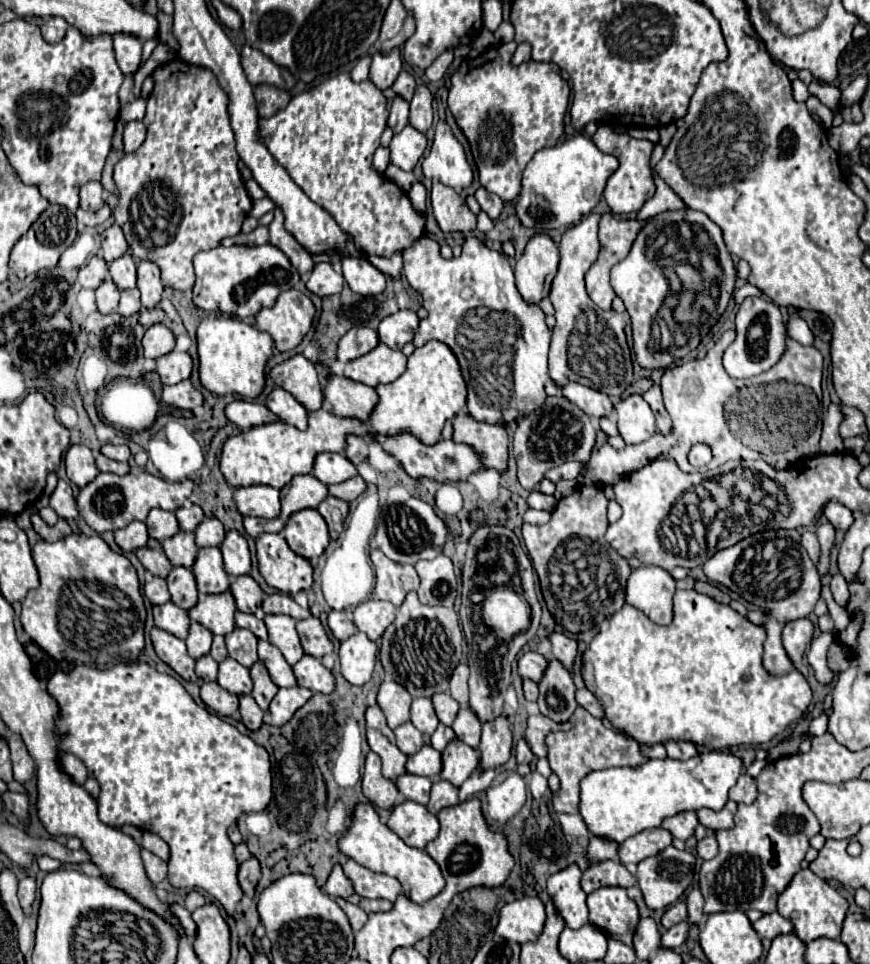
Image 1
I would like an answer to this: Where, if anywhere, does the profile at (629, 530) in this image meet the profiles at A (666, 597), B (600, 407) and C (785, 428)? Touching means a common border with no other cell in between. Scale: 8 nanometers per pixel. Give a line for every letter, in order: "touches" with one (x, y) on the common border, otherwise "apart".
A: touches (658, 566)
B: apart
C: touches (654, 460)

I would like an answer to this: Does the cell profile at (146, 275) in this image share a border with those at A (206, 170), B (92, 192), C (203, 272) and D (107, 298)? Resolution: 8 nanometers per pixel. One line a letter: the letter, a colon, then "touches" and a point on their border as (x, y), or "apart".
A: touches (156, 266)
B: apart
C: apart
D: apart

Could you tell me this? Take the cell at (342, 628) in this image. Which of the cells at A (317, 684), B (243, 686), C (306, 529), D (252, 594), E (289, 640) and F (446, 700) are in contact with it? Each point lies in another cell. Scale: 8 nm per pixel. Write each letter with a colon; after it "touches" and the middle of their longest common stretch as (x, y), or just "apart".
A: apart
B: apart
C: apart
D: apart
E: apart
F: apart

